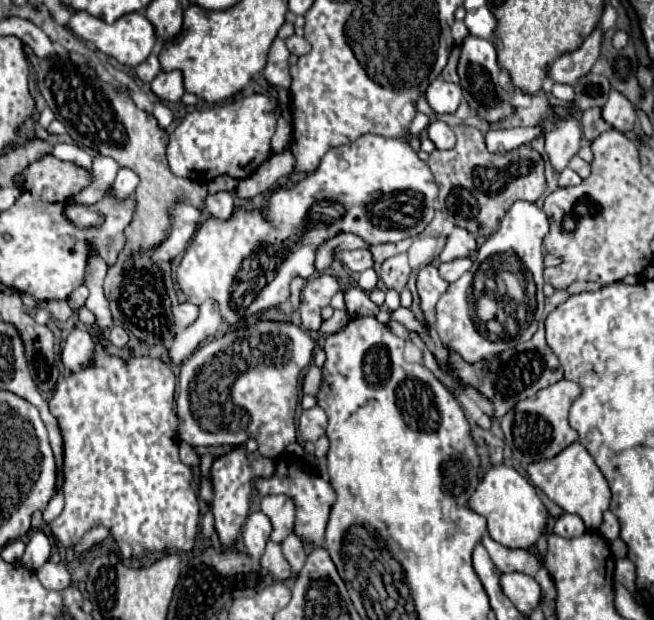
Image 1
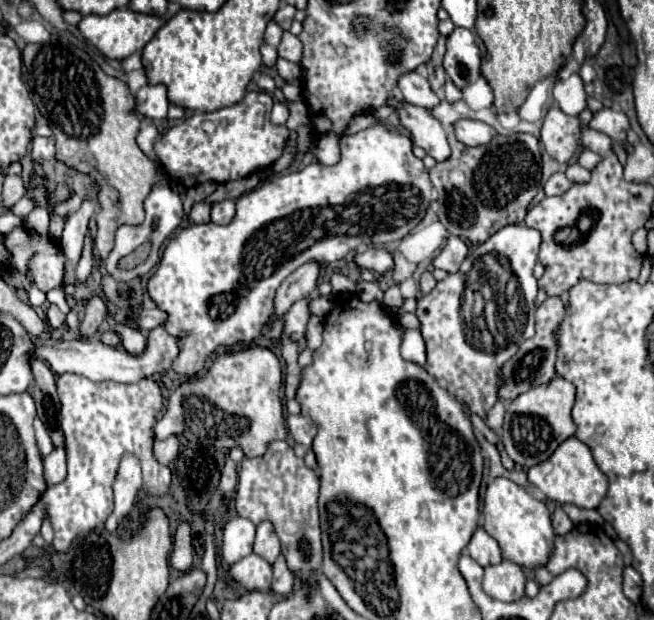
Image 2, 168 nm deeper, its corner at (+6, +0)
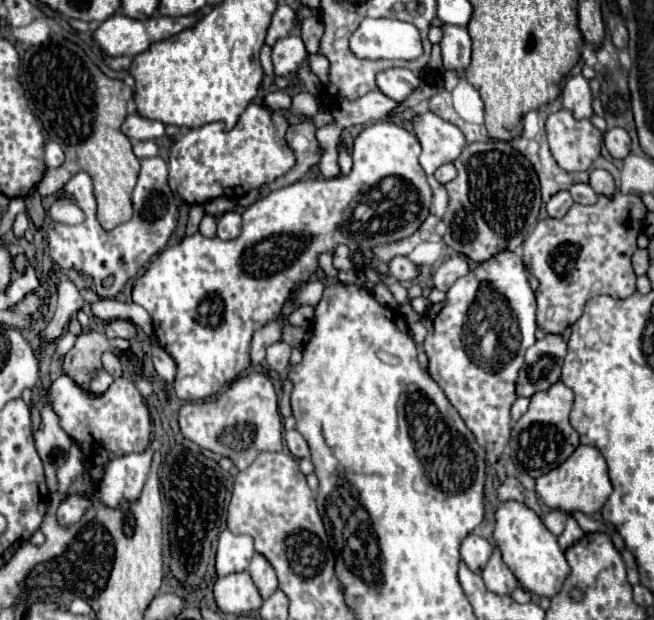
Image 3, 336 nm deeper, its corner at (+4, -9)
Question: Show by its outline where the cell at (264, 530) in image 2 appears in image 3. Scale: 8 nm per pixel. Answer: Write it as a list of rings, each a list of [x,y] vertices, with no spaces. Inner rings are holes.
[[[255,553],[249,565],[249,573],[255,581],[255,585],[259,587],[263,599],[267,599],[275,589],[277,589],[277,577],[275,577],[275,569],[271,569],[271,563],[261,555]]]

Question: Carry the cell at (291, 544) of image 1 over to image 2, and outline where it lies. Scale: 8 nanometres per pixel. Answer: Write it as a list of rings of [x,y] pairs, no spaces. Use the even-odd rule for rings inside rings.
[[[279,556],[277,562],[273,564],[273,584],[271,584],[271,592],[277,596],[289,596],[295,588],[295,578],[293,572],[289,572],[285,558]]]

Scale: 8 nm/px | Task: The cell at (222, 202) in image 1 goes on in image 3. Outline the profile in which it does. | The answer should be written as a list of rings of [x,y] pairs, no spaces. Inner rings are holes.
[[[227,211],[217,219],[217,237],[235,239],[241,231],[241,215],[237,211]]]

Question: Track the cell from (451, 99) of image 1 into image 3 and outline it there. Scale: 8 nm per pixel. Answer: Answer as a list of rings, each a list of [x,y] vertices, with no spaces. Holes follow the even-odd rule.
[[[387,69],[377,75],[377,85],[387,97],[403,103],[417,89],[419,77],[409,69]]]

